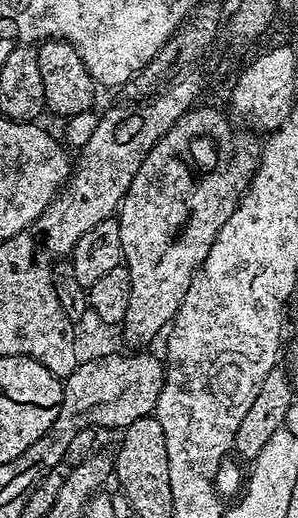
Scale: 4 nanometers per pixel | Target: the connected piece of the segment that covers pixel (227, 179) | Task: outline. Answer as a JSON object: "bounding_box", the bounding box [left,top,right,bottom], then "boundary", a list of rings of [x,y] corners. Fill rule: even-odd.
{"bounding_box":[115,107,262,347],"boundary":[[[194,107],[187,110],[174,123],[171,131],[167,131],[167,135],[163,135],[155,143],[155,147],[151,147],[151,151],[143,159],[139,171],[135,171],[135,179],[131,179],[131,187],[122,199],[120,210],[115,217],[119,223],[119,240],[123,242],[123,264],[129,268],[131,275],[131,303],[127,303],[127,315],[123,322],[123,330],[125,329],[126,339],[131,344],[137,345],[133,347],[148,346],[145,345],[148,341],[155,340],[157,336],[160,338],[172,325],[173,316],[179,311],[179,303],[183,303],[183,295],[187,295],[187,287],[191,287],[191,279],[197,273],[197,268],[203,263],[203,259],[207,259],[207,251],[211,251],[211,243],[215,243],[215,235],[219,235],[223,223],[227,223],[227,219],[231,219],[231,211],[235,211],[235,207],[241,202],[241,197],[247,191],[249,181],[255,175],[257,164],[261,162],[262,142],[260,140],[257,142],[253,138],[256,136],[248,128],[236,129],[219,110],[201,108]]]}

